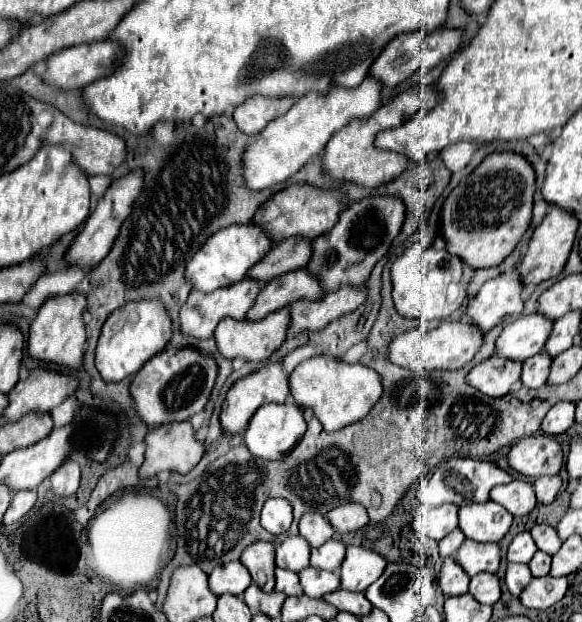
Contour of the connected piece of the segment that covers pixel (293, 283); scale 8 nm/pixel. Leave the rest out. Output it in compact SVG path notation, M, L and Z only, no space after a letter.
M295 269L281 277L275 277L265 285L263 293L259 293L255 305L247 313L247 319L263 319L267 313L283 309L299 297L319 299L321 295L321 281L313 273L309 269Z

